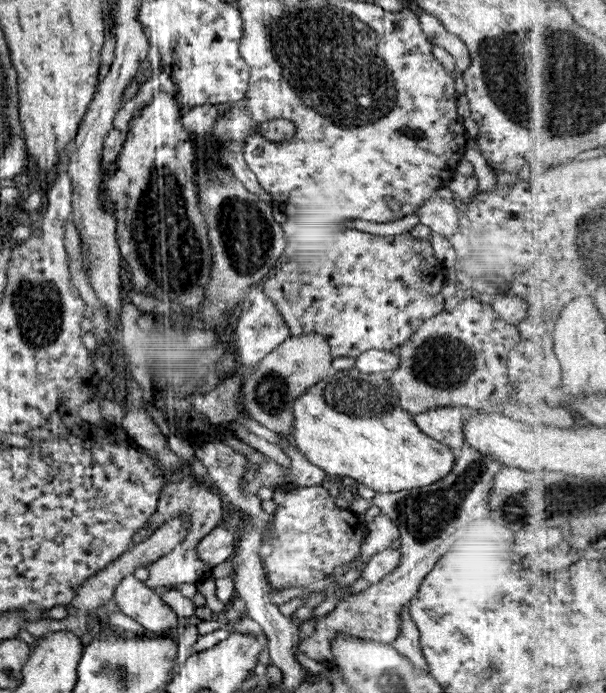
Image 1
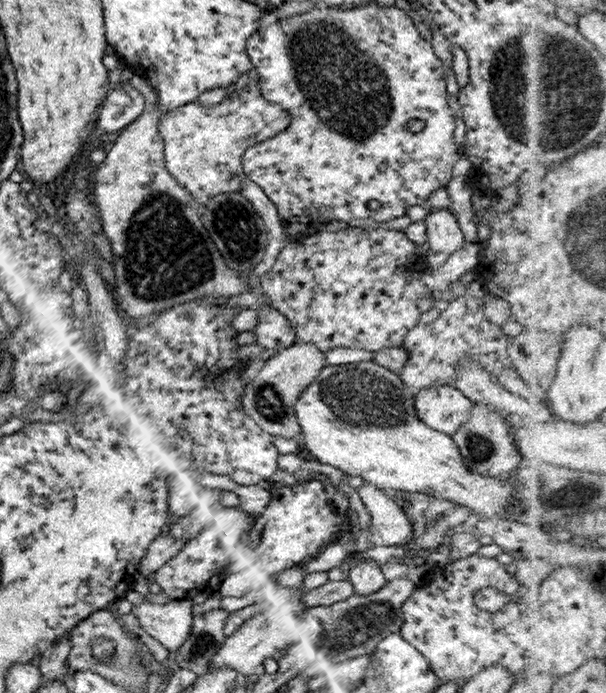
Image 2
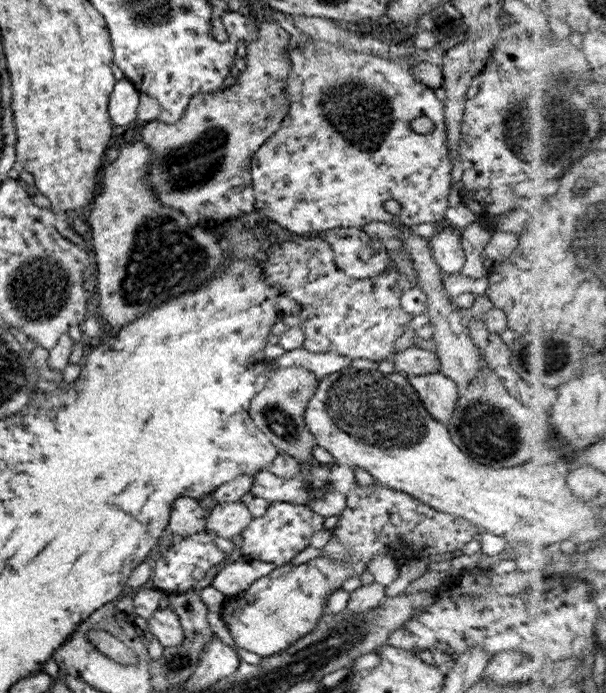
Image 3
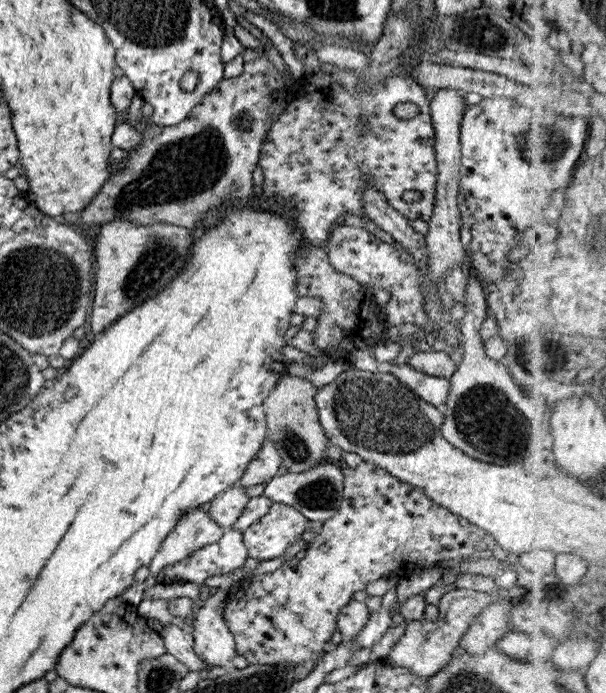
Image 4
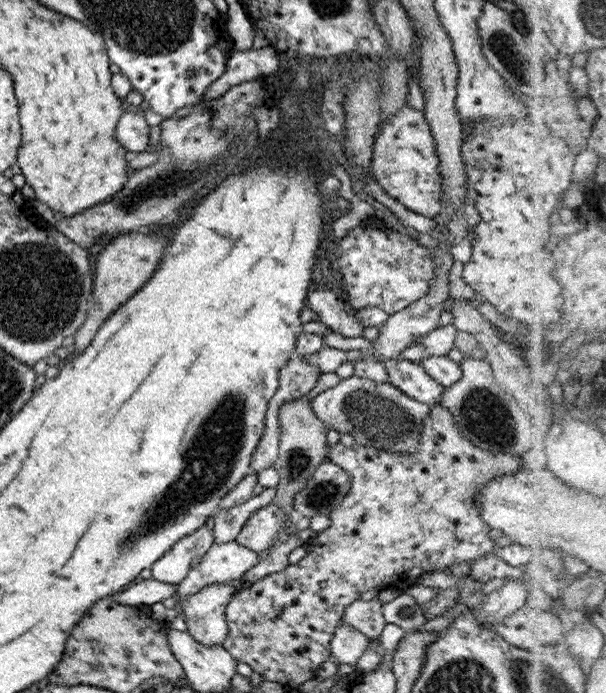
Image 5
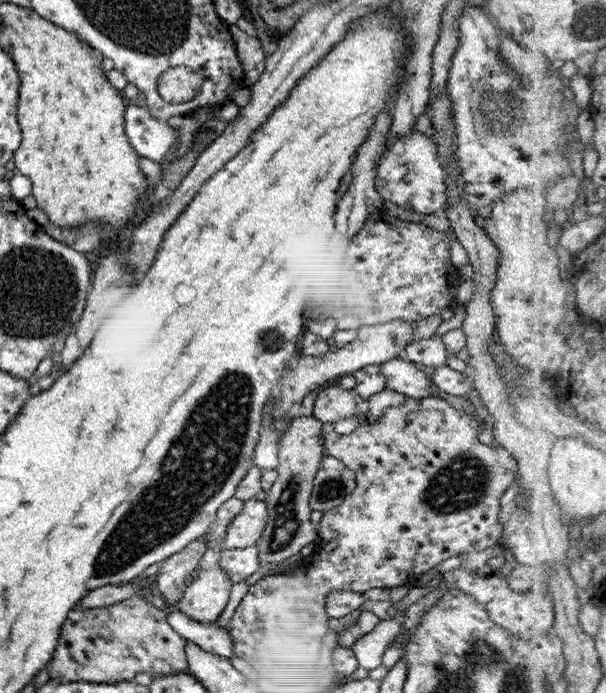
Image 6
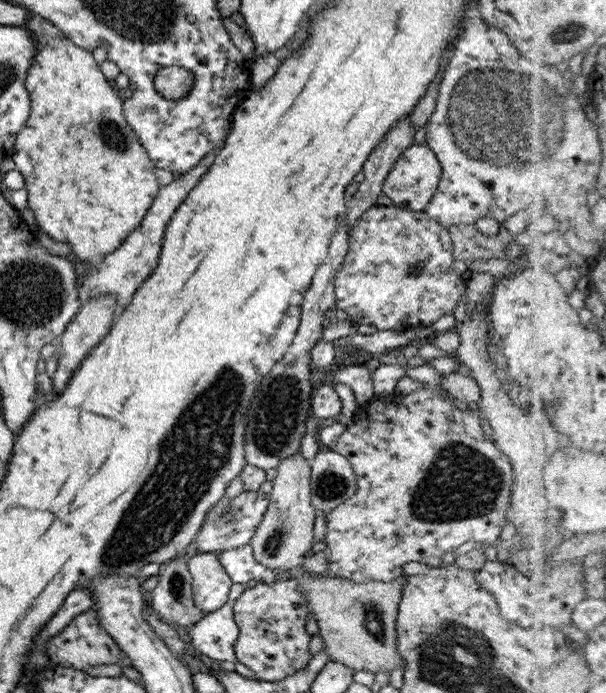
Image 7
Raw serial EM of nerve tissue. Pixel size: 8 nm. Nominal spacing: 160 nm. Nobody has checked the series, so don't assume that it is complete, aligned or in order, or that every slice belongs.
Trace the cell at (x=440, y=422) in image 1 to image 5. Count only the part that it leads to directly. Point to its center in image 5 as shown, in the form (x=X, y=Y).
(x=407, y=376)

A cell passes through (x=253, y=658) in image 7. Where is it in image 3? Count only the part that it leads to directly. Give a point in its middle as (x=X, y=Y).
(x=271, y=614)

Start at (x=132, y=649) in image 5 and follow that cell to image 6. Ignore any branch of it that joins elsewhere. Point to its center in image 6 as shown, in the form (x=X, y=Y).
(x=110, y=644)

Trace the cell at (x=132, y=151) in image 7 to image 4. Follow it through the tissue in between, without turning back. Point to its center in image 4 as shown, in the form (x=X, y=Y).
(x=55, y=65)

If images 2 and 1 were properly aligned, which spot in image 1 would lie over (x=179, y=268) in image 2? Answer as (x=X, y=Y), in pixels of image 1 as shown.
(x=182, y=273)

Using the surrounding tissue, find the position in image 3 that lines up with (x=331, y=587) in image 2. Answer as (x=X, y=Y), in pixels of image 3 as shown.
(x=334, y=592)

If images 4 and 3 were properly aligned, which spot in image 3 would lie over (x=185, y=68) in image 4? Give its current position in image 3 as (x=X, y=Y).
(x=185, y=68)

